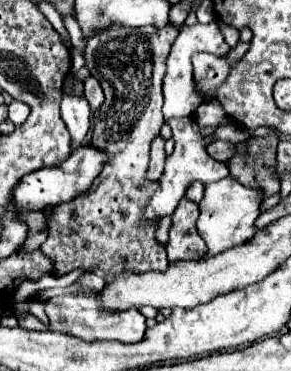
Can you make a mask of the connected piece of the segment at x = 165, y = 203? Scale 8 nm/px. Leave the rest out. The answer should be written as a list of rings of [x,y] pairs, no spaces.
[[[185,116],[185,118],[171,118],[169,120],[169,126],[173,130],[173,140],[175,140],[175,152],[171,156],[167,156],[167,162],[165,162],[165,170],[161,174],[161,188],[153,194],[149,206],[145,208],[145,218],[147,220],[155,220],[155,218],[163,218],[163,216],[169,216],[175,212],[179,200],[183,198],[187,186],[193,182],[193,180],[199,180],[199,182],[217,182],[225,176],[229,176],[229,168],[227,164],[223,162],[217,162],[213,160],[209,154],[207,154],[207,138],[199,132],[199,126],[195,122],[195,116]]]

